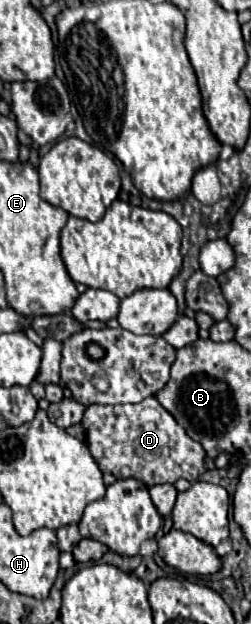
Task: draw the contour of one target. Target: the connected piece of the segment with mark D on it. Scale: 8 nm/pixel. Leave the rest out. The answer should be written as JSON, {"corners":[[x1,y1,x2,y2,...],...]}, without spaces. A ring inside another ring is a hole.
{"corners":[[155,397,135,405,89,405,81,425,99,469,113,473,117,479,135,477,149,487,149,483,175,483,181,477,195,483,205,473,205,449,185,435,185,429,161,409],[145,409,155,409,155,419,145,419]]}

